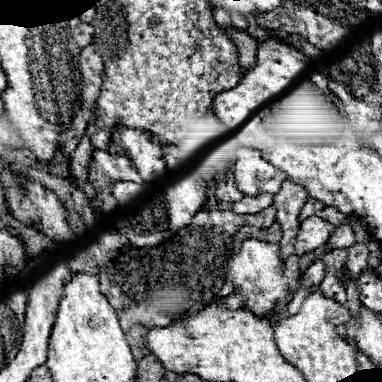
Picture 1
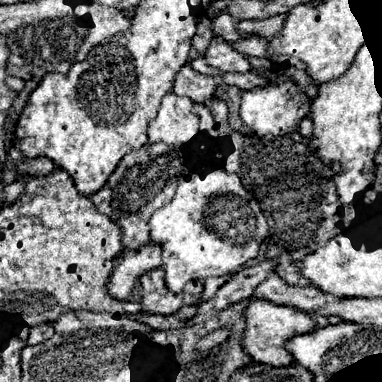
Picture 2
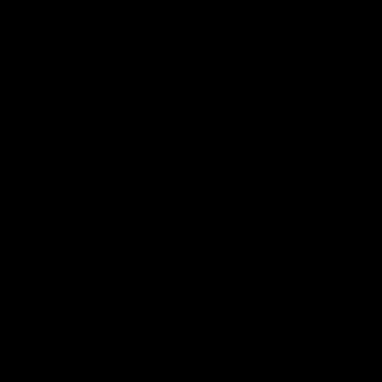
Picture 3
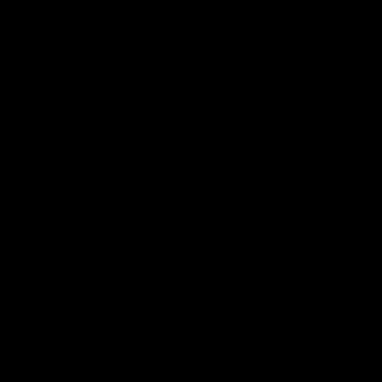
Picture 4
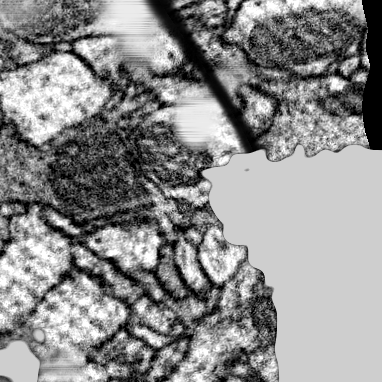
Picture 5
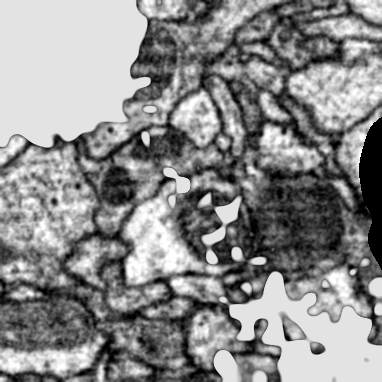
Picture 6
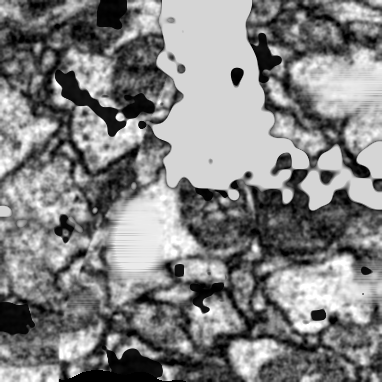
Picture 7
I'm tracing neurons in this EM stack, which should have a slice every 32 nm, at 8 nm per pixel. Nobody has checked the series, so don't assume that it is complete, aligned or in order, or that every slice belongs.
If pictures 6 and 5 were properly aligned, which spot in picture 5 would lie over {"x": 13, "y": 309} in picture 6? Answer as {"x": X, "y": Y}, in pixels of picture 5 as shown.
{"x": 324, "y": 48}

